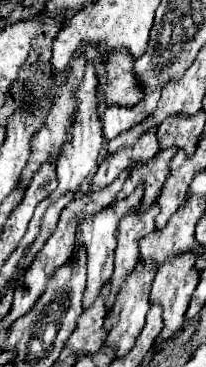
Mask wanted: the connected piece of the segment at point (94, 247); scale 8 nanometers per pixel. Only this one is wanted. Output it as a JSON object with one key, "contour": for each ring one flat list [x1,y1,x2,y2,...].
{"contour":[[139,183,137,189,121,199,121,201,115,201,111,203,107,209,91,215,91,217,85,217,81,223,79,223,79,235,77,235,77,241,81,245,85,245,87,249,87,289,85,289,85,299,83,299,83,307,91,305,91,301,99,295,99,289,103,287,103,283,109,279,111,271,113,271,113,251,115,251,115,229,117,229,117,223,121,221,123,213,127,213,127,209,131,209,131,205,137,205,143,197,143,185]]}

